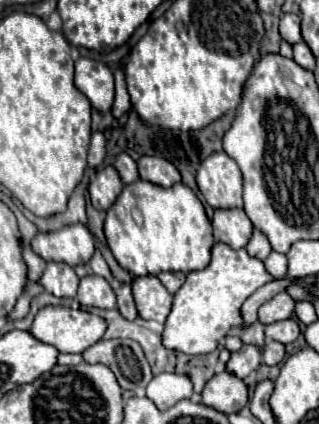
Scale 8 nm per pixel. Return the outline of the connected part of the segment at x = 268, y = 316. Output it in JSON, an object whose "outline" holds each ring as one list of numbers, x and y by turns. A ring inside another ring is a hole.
{"outline":[[278,293,274,299,266,301,260,309,258,309,258,319,268,325,268,323,276,323,282,319,290,319,294,313,294,299,288,293]]}

